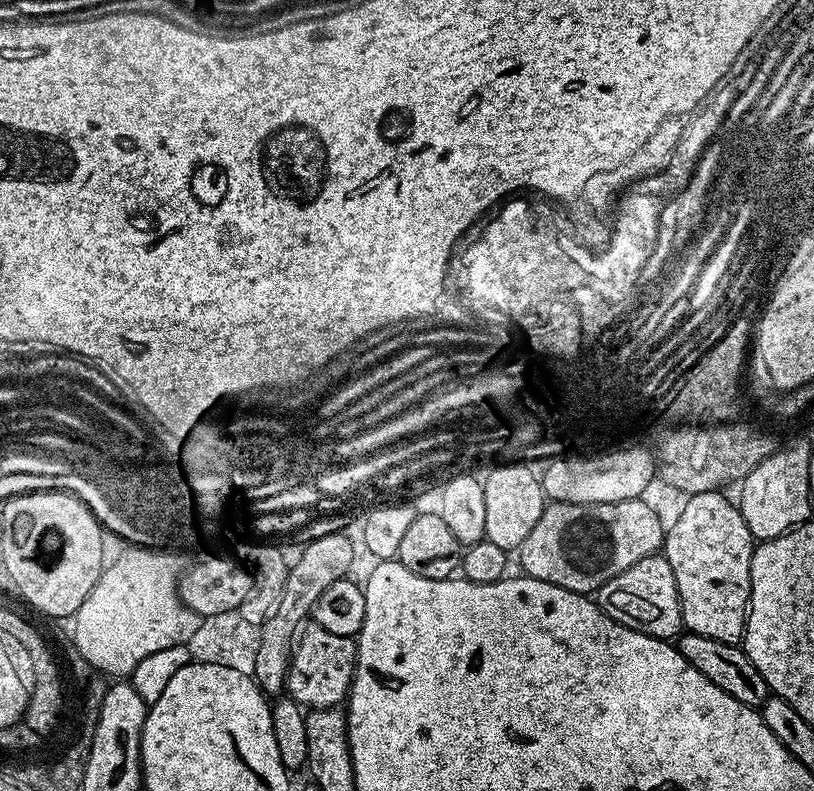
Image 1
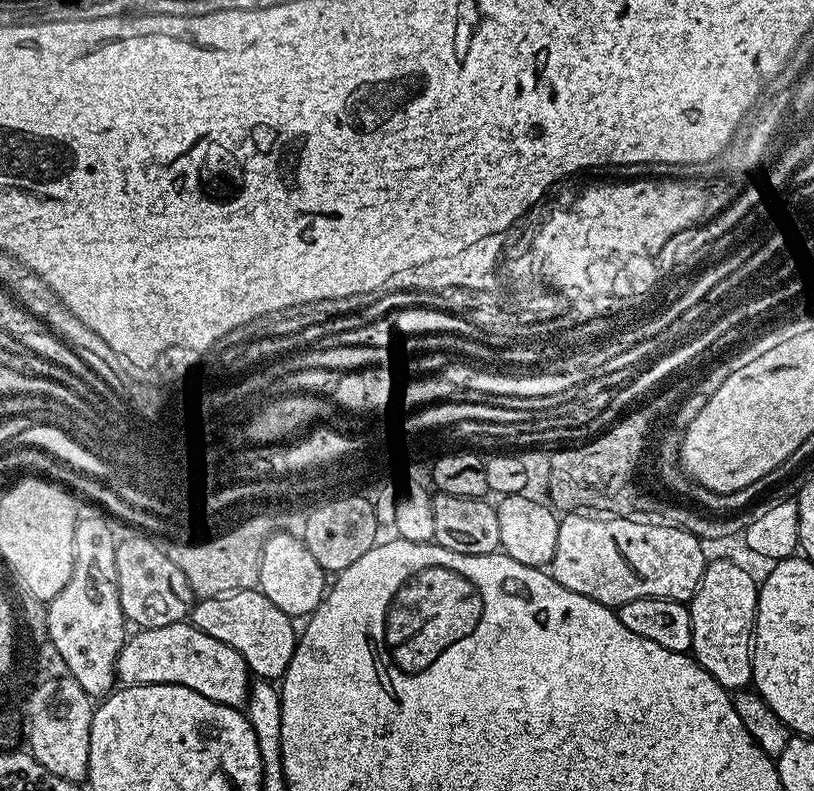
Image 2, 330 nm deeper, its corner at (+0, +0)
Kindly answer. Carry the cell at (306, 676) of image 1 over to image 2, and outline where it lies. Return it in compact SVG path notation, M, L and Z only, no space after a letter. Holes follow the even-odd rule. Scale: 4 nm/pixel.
M256 588L197 599L192 605L190 622L202 630L202 634L210 634L210 638L218 638L218 642L234 646L234 650L238 650L247 662L253 677L269 682L279 681L290 666L290 658L294 658L298 628L292 625L295 624L293 617L278 610L278 606L274 606L274 602Z

